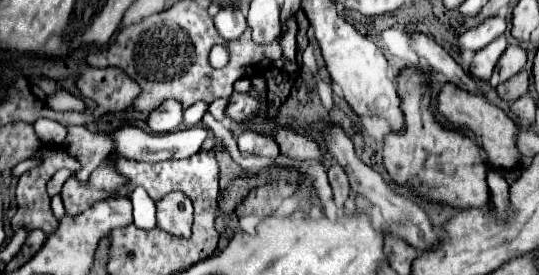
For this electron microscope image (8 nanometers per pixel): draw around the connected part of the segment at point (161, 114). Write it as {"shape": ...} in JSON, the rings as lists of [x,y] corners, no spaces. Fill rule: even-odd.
{"shape":[[[175,99],[163,101],[147,117],[147,125],[153,133],[171,133],[183,127],[183,107]]]}

